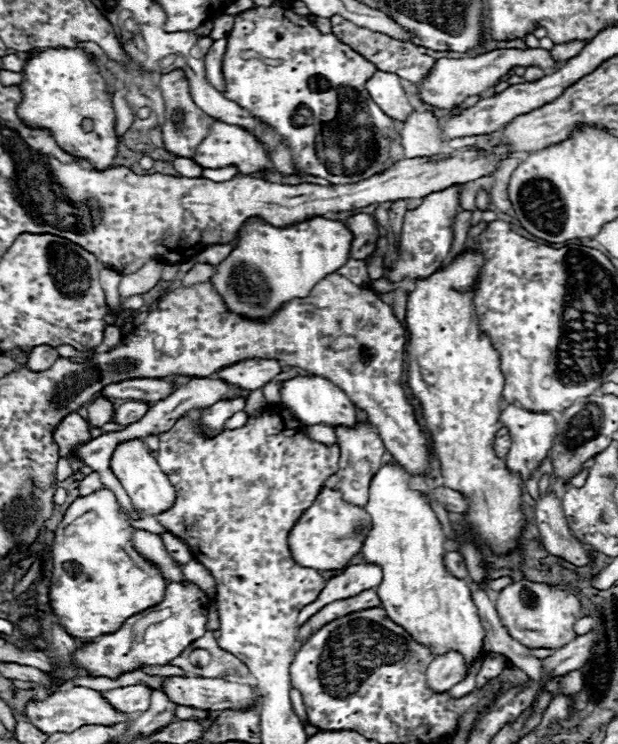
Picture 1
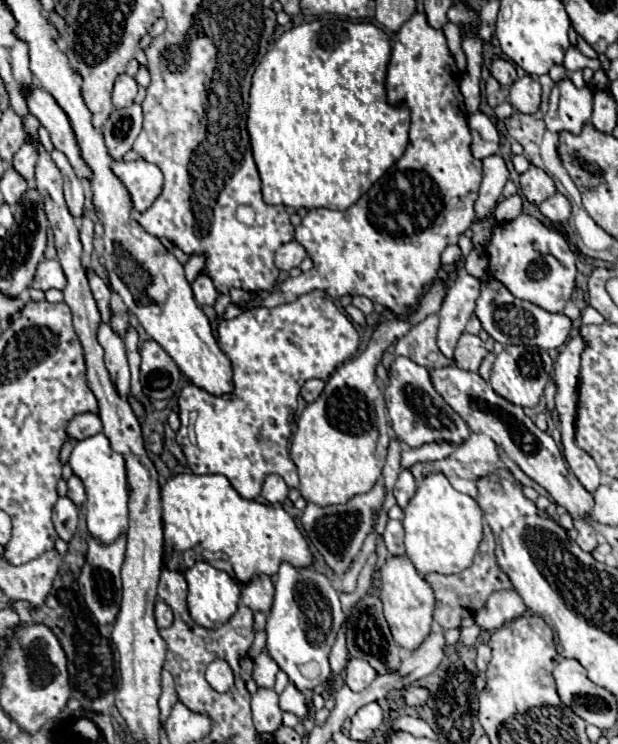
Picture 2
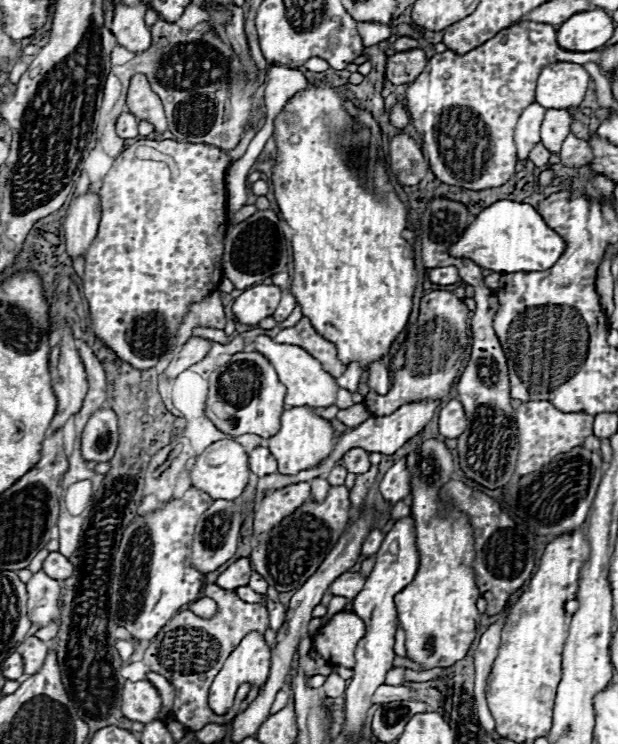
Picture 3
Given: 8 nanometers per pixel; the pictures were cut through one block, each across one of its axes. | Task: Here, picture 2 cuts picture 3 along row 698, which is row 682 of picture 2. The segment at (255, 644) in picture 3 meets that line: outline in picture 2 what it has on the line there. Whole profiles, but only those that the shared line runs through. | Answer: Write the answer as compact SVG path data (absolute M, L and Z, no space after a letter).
M214 660L206 670L206 680L216 692L224 693L234 685L234 674L224 660Z

